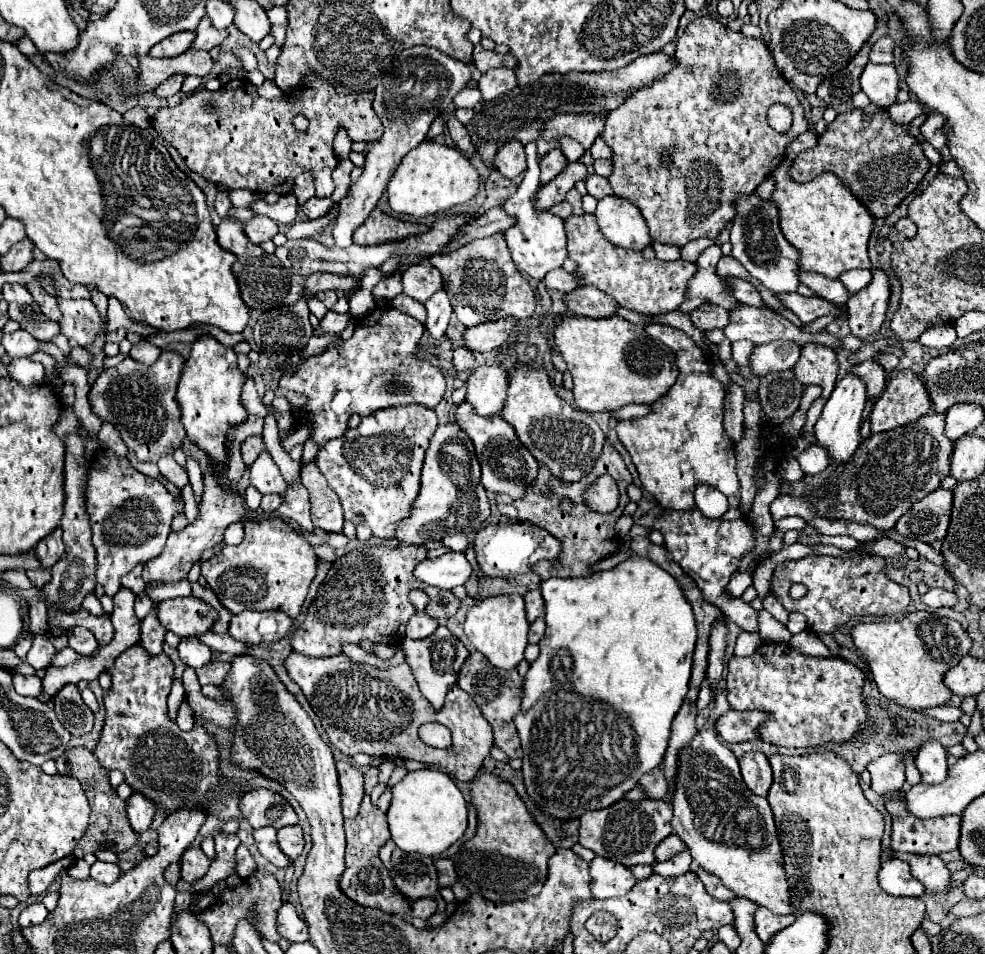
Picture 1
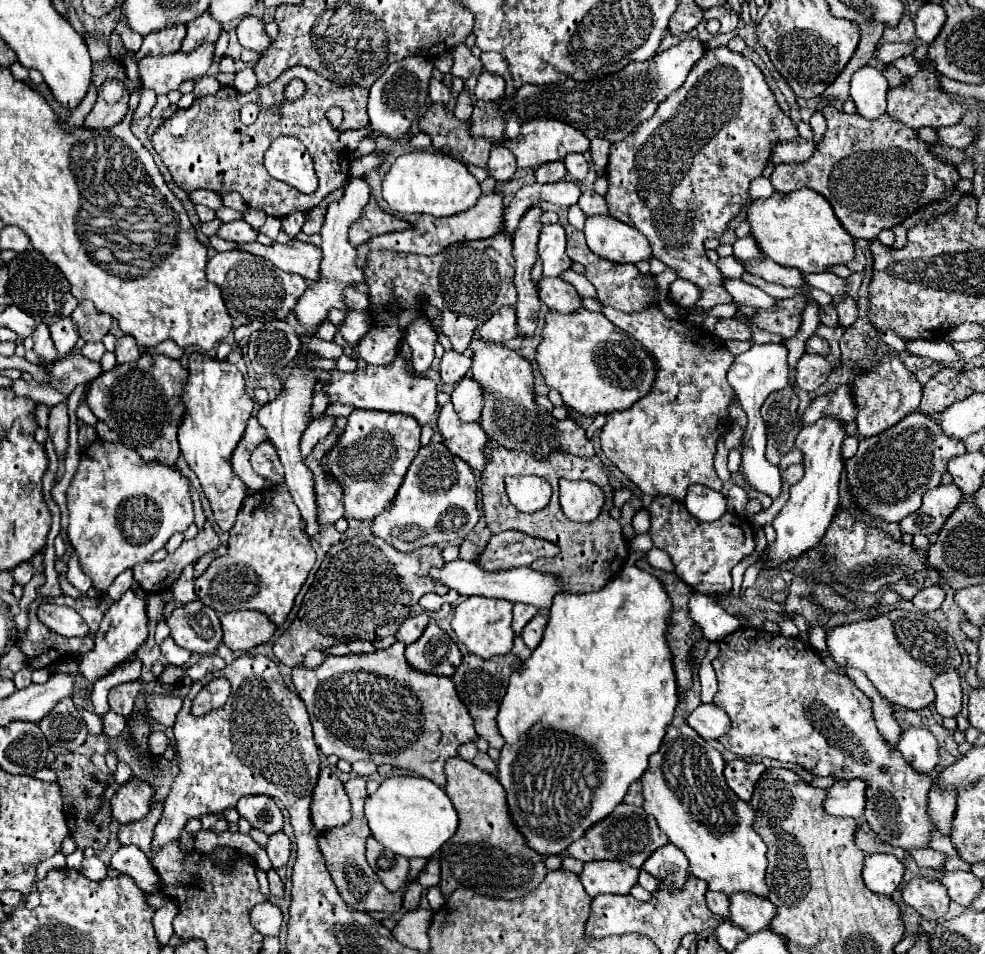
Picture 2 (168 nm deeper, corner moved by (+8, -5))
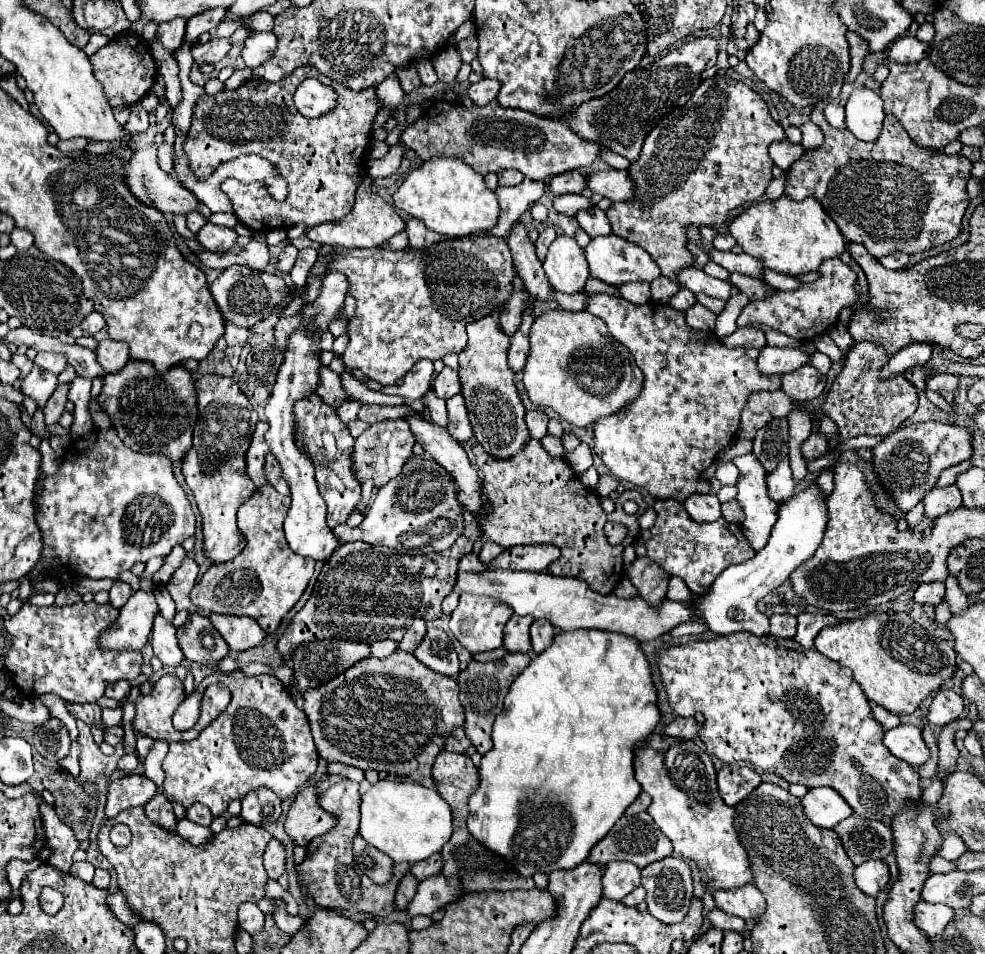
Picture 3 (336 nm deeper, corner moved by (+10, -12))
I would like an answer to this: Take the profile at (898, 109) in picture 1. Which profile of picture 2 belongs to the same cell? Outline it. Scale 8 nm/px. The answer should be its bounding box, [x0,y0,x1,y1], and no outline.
[888,59,966,129]

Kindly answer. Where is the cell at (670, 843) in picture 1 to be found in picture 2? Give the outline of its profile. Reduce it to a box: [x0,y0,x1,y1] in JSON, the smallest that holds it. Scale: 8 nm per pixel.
[642,843,688,891]

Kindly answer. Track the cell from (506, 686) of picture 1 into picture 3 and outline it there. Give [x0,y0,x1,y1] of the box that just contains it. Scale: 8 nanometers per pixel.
[458,652,532,754]

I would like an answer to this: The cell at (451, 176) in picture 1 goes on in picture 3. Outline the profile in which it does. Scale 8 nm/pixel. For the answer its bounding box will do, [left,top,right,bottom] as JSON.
[392,158,500,238]

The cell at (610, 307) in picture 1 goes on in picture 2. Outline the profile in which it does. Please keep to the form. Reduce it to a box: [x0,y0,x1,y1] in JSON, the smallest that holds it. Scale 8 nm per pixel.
[538,275,582,313]

